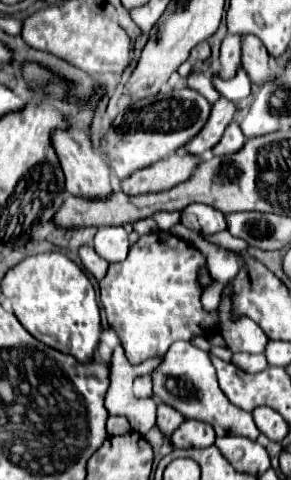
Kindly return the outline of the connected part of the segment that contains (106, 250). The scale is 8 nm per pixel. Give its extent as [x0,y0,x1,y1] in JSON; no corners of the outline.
[94,227,128,263]

